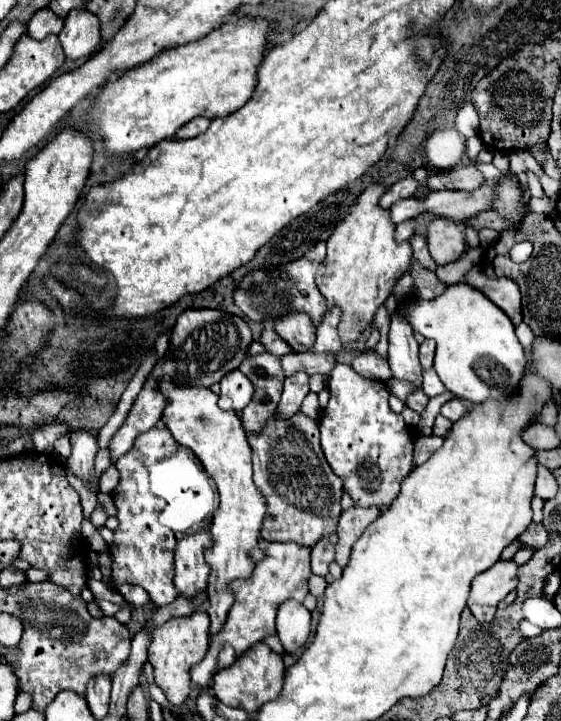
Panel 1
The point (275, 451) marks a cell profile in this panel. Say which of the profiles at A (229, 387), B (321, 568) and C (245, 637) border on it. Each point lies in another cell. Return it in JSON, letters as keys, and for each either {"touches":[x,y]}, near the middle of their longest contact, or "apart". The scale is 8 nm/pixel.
{"A":"apart","B":{"touches":[322,538]},"C":{"touches":[286,542]}}

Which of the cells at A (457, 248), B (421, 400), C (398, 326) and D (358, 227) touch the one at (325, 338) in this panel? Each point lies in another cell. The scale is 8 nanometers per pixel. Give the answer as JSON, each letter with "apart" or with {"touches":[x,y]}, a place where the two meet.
{"A":"apart","B":"apart","C":"apart","D":{"touches":[339,321]}}

